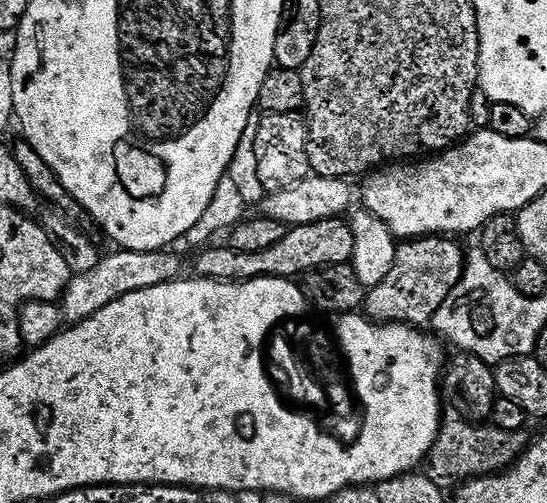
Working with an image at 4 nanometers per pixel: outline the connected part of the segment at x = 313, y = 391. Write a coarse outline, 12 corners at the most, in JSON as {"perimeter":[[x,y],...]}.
{"perimeter":[[303,287],[258,341],[274,401],[349,447],[366,425],[342,321]]}

